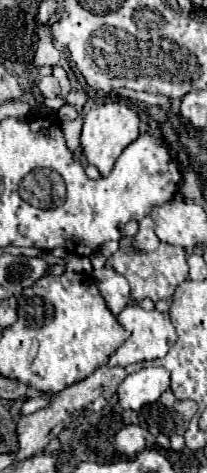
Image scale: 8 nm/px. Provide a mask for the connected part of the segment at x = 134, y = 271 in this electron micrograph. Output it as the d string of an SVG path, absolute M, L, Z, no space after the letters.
M132 237L120 239L120 249L108 257L108 265L114 267L118 273L122 273L130 283L130 297L140 303L142 299L150 297L152 301L168 299L174 295L174 289L186 281L188 277L188 263L186 263L186 251L182 247L158 247L152 253L134 249Z

